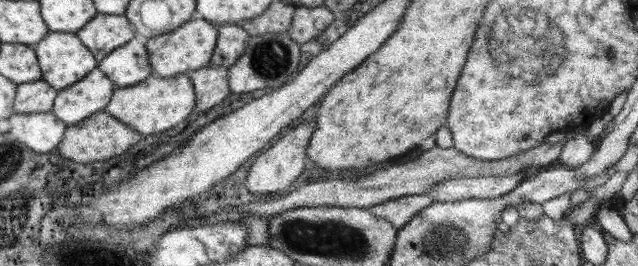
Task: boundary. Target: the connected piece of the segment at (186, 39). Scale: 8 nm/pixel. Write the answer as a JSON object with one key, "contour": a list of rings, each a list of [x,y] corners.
{"contour":[[[202,19],[191,20],[175,31],[149,39],[151,63],[162,77],[190,73],[208,67],[215,58],[219,47],[219,27],[212,21]]]}

